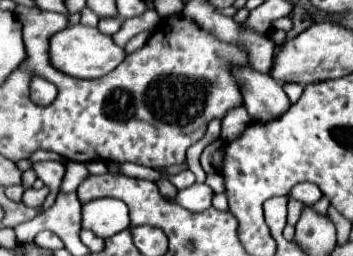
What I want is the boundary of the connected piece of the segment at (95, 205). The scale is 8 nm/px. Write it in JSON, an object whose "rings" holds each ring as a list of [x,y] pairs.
{"rings":[[[95,199],[82,206],[83,229],[93,231],[101,239],[107,239],[129,227],[127,205],[117,199]]]}

